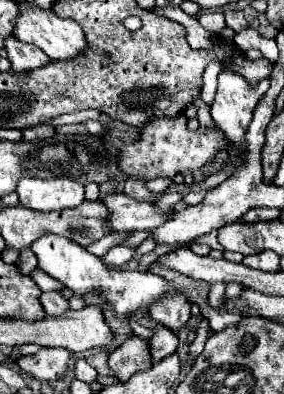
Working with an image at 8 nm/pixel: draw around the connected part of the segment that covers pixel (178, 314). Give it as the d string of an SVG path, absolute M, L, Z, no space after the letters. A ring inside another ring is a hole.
M166 295L162 303L154 303L154 307L150 307L150 317L170 331L178 331L190 319L190 303L186 303L186 299L178 299L178 295Z

